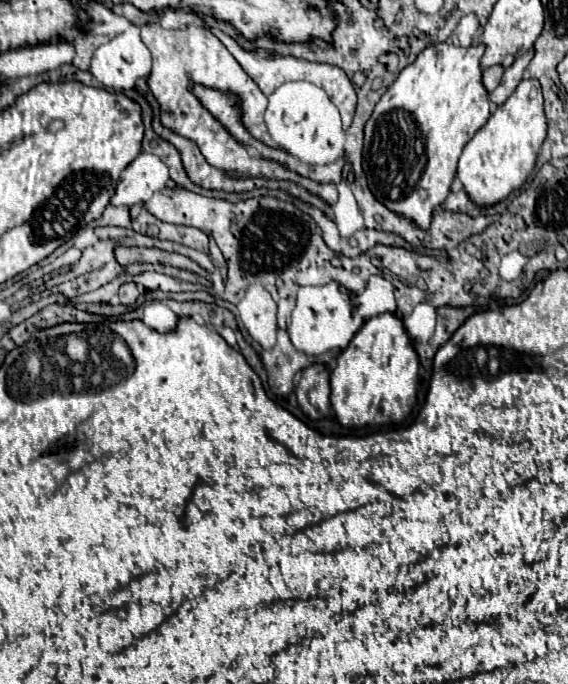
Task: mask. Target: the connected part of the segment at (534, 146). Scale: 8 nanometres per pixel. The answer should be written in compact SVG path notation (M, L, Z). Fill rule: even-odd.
M525 79L517 85L515 93L489 117L489 121L475 133L465 145L457 179L463 183L467 197L479 207L493 207L503 201L511 191L525 185L531 171L535 169L537 151L547 135L547 121L543 113L543 95L539 81Z

